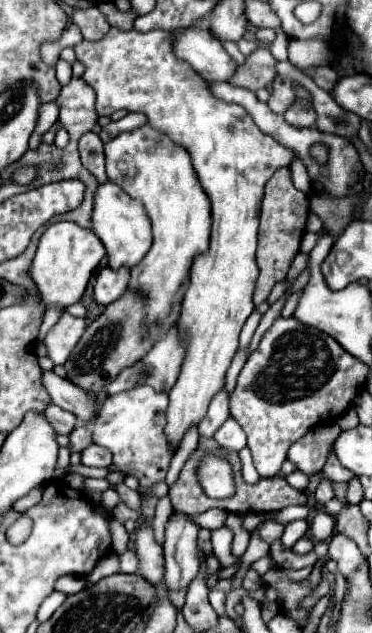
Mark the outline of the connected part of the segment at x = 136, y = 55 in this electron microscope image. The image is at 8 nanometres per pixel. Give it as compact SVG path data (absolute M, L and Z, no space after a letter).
M110 28L110 32L102 40L98 42L82 40L74 50L76 50L76 58L86 66L86 72L82 78L96 92L98 116L110 116L112 112L122 108L128 112L146 114L148 122L154 128L162 130L176 144L184 146L190 152L194 170L212 202L210 248L208 252L196 256L192 262L190 286L182 300L182 314L178 320L178 332L184 342L186 356L182 362L178 382L170 392L170 406L166 412L166 428L164 428L164 436L168 444L172 444L172 448L178 448L184 434L192 426L198 426L200 420L204 420L208 412L208 404L212 402L212 396L224 388L226 370L230 368L230 362L238 350L240 330L246 318L254 310L252 292L258 278L256 236L258 236L258 222L260 222L258 212L264 196L264 184L280 166L288 166L294 154L288 148L276 144L272 136L262 134L260 128L254 124L252 116L244 108L216 98L208 82L198 72L194 72L194 68L188 62L178 60L174 56L172 38L174 38L174 32L164 32L164 30L154 30L144 36L138 36L136 30L126 32L120 28Z

